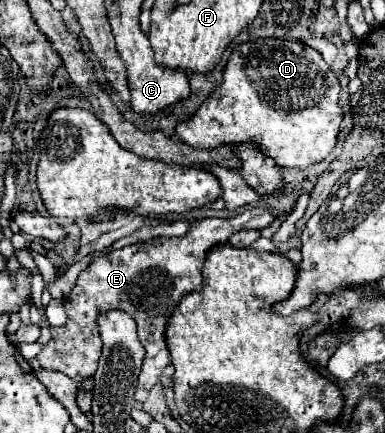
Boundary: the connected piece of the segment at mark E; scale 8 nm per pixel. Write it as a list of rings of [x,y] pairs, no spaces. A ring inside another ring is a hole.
[[[255,207],[243,211],[237,217],[229,219],[201,219],[197,221],[183,237],[159,237],[149,239],[145,243],[127,245],[119,251],[111,251],[109,255],[97,257],[91,261],[87,269],[79,273],[79,279],[63,301],[65,311],[69,315],[65,327],[53,327],[51,341],[45,349],[37,355],[37,361],[43,369],[65,373],[77,385],[76,401],[85,414],[91,410],[93,391],[84,391],[81,383],[83,379],[91,377],[97,369],[99,361],[99,331],[97,331],[97,317],[103,311],[119,309],[129,313],[135,321],[141,323],[141,345],[145,347],[143,371],[139,379],[139,403],[143,403],[151,391],[151,387],[159,381],[163,369],[171,363],[169,349],[165,343],[165,327],[175,311],[175,305],[187,295],[195,293],[203,287],[201,269],[205,263],[205,255],[211,247],[219,243],[227,243],[229,237],[241,229],[265,229],[275,221],[275,213],[265,207]]]

